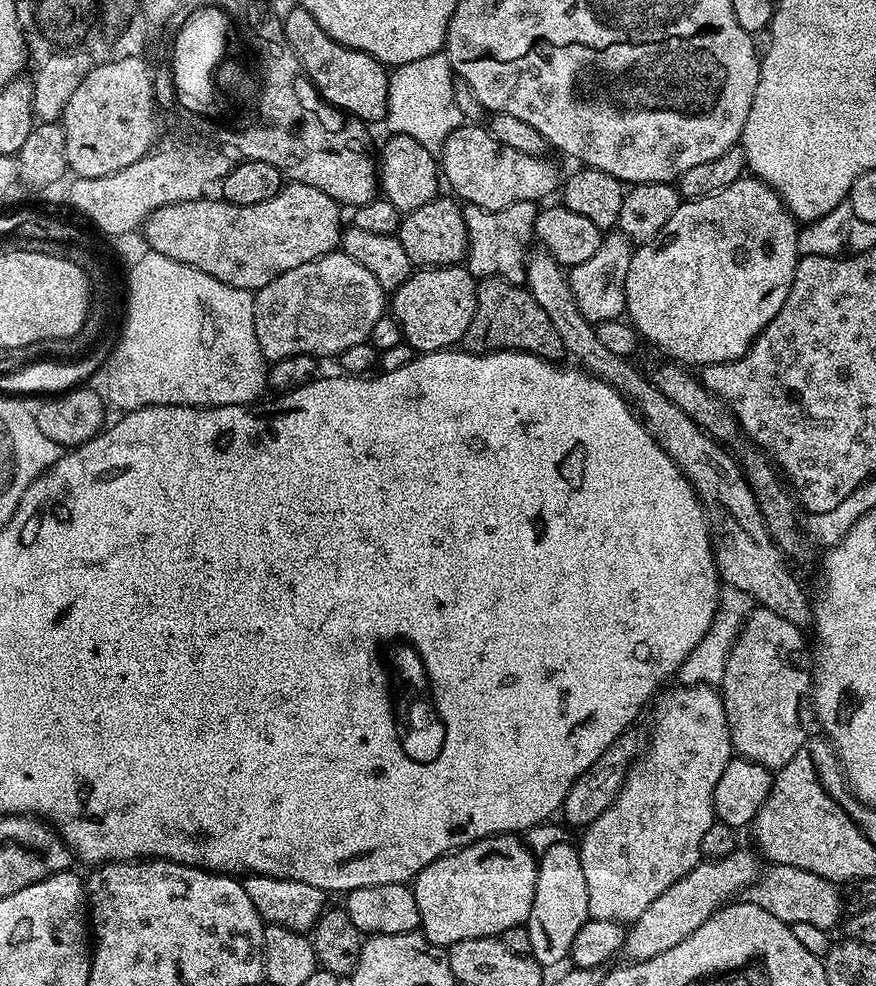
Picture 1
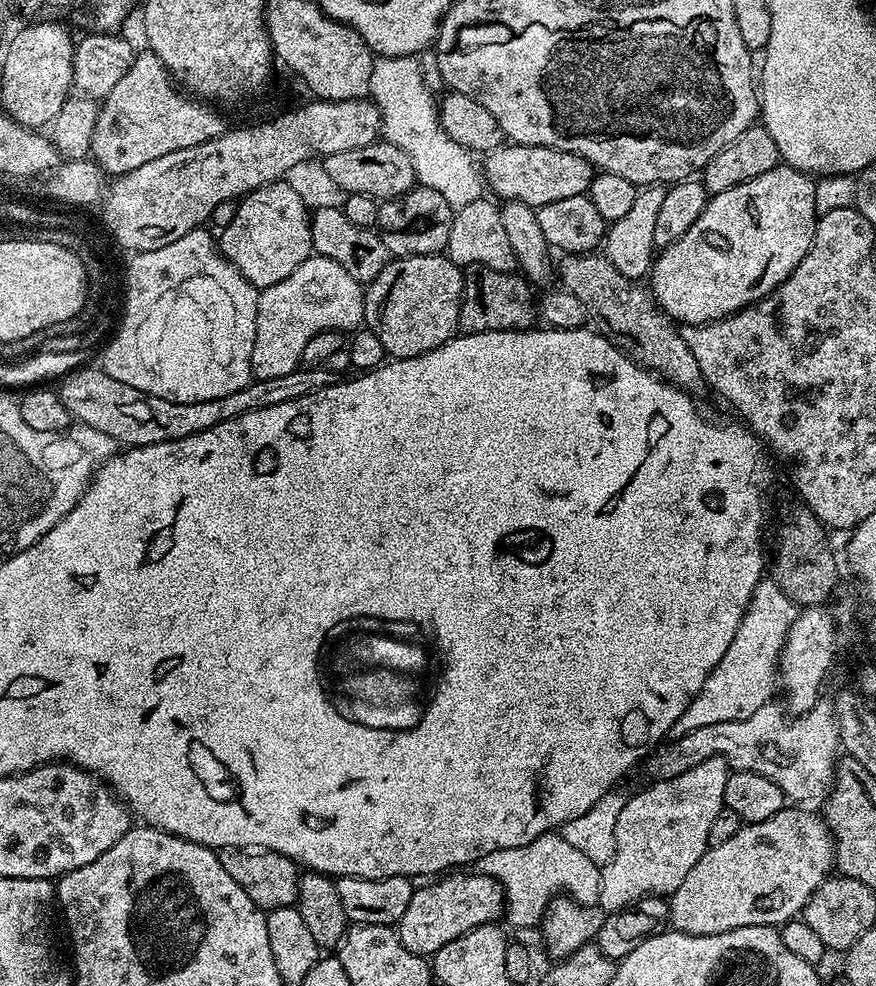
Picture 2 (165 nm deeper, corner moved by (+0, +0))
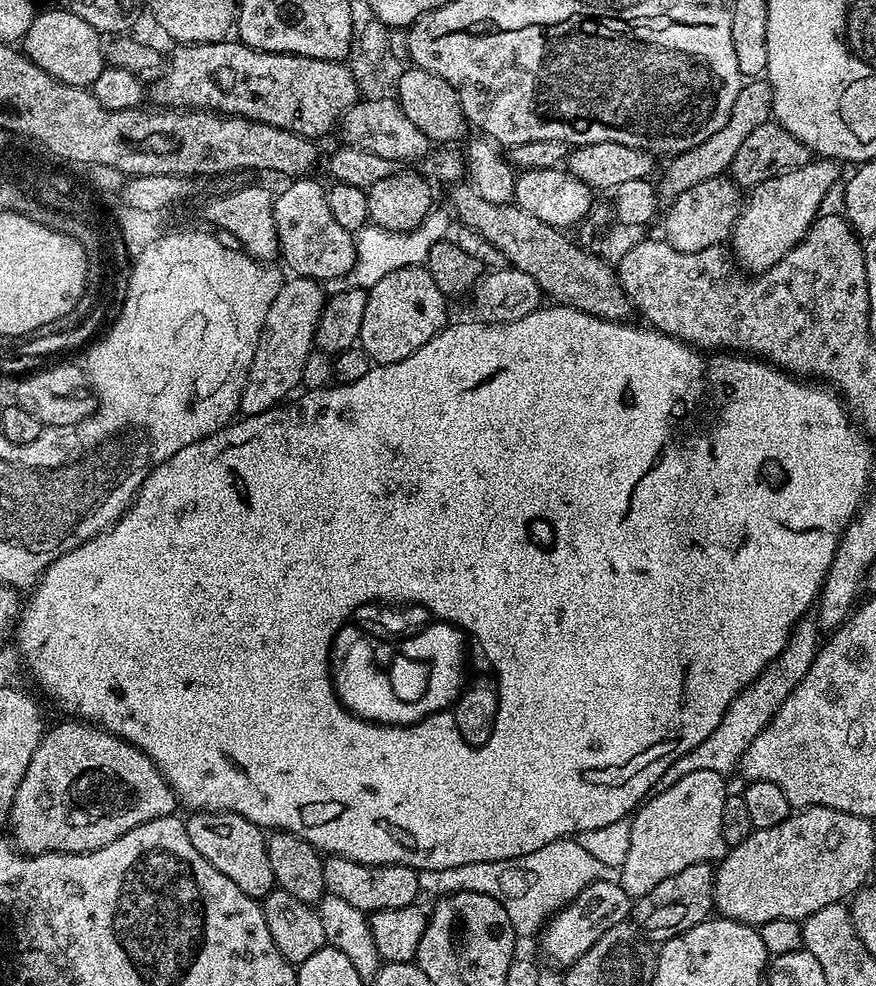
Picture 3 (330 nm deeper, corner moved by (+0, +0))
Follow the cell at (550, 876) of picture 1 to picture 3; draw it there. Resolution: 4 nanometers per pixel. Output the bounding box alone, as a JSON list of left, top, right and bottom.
[539,883,633,966]

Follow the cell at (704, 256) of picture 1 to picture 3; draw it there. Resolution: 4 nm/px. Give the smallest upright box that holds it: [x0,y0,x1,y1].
[730,158,841,274]

